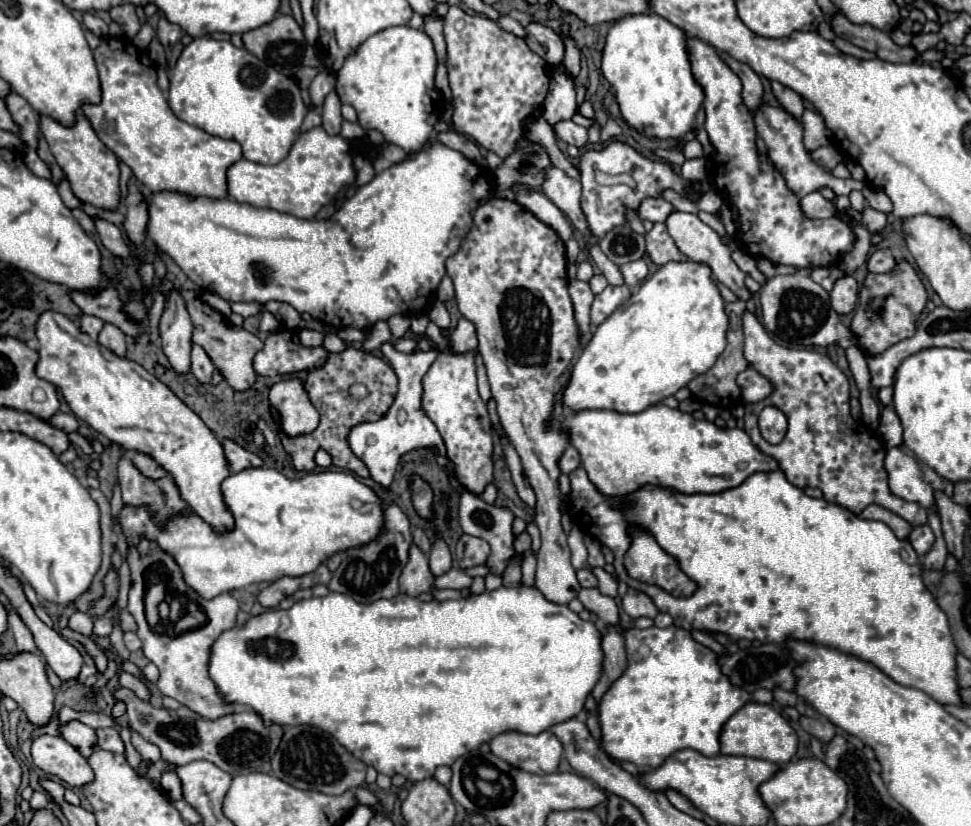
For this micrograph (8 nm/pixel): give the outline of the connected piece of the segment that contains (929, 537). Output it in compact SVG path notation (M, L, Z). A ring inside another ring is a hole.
M919 525L919 527L913 527L911 535L909 535L909 543L913 545L915 553L919 557L923 557L929 549L931 549L931 543L935 541L935 535L933 531L929 529L929 525Z

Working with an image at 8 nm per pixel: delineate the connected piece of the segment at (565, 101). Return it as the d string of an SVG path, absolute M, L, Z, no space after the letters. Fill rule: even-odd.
M559 63L553 67L549 93L543 101L543 117L555 125L559 119L571 119L577 111L575 101L575 81L567 73L565 65Z

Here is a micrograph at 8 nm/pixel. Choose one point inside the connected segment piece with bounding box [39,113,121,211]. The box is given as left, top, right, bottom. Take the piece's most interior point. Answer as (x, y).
(92, 169)

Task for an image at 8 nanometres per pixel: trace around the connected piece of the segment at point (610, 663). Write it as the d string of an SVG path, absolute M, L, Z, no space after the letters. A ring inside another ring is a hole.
M607 627L607 633L603 637L603 653L605 653L603 677L599 679L599 683L593 689L593 697L595 697L597 705L599 705L601 697L609 691L613 681L617 681L623 675L623 671L627 669L625 643L623 643L623 635L621 635L619 627Z

